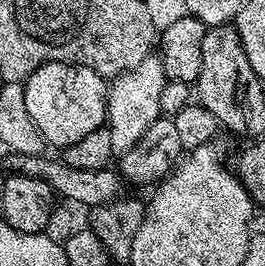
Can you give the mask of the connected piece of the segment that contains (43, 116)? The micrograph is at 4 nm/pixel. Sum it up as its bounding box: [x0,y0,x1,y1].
[23,61,107,151]

